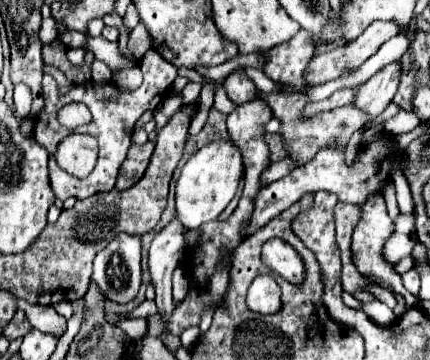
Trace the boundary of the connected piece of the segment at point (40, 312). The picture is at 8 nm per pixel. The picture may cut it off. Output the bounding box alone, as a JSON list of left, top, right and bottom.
[18,300,66,338]

